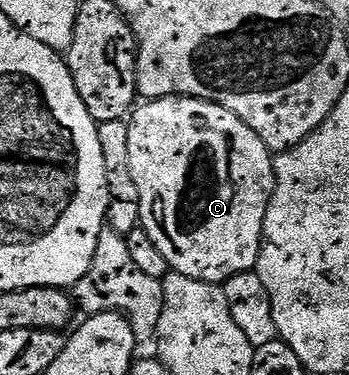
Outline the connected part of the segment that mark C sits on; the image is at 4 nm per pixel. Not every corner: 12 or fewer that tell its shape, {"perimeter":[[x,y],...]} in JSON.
{"perimeter":[[229,110],[130,113],[142,228],[171,271],[250,272],[272,152]]}

